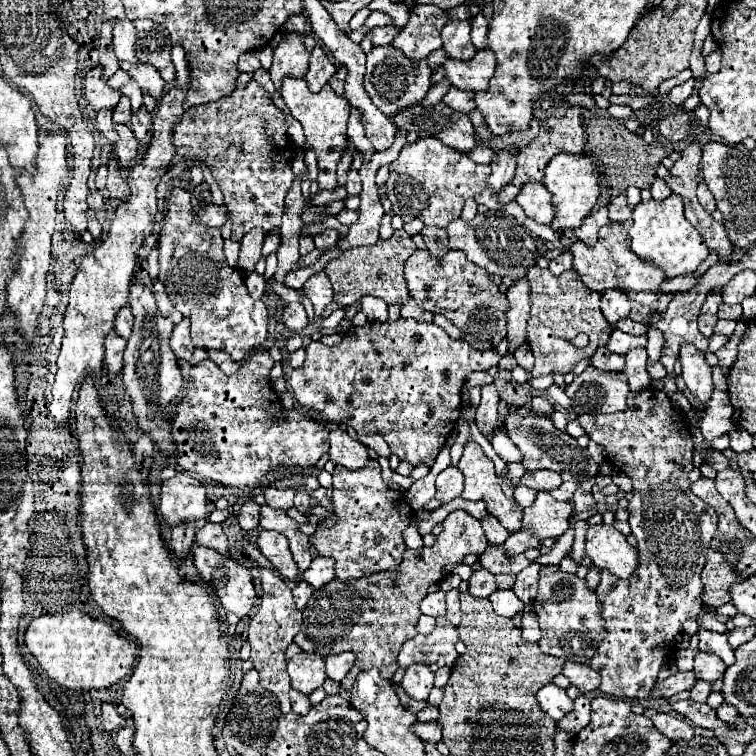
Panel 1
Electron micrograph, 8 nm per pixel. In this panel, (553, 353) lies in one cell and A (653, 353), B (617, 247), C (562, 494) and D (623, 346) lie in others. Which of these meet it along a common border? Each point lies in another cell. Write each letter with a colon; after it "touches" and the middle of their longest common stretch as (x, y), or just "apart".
A: apart
B: touches (585, 283)
C: apart
D: touches (609, 336)

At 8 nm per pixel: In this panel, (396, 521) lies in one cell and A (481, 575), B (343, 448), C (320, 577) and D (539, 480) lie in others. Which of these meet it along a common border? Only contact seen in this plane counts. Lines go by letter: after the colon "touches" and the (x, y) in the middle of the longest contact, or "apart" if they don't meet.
A: apart
B: touches (352, 469)
C: touches (333, 561)
D: apart

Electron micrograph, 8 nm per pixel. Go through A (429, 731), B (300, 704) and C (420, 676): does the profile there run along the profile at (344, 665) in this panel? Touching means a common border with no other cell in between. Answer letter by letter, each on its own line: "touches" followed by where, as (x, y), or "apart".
A: apart
B: apart
C: apart

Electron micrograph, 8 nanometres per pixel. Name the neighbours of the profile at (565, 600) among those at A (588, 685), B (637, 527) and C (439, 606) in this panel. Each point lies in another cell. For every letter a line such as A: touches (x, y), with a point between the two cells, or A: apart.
A: touches (577, 662)
B: touches (603, 623)
C: apart

